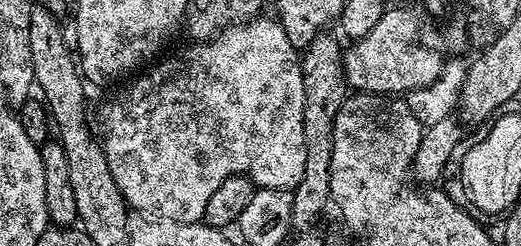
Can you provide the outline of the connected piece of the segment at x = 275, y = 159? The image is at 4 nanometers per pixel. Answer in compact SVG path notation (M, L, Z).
M263 18L237 23L213 39L192 42L192 47L168 59L160 58L143 73L148 75L140 74L134 80L127 99L117 100L108 109L103 151L109 161L109 173L113 173L113 181L117 181L117 189L121 189L132 212L174 223L198 223L209 197L229 177L248 175L256 188L281 192L295 188L301 181L301 173L305 173L301 55L285 37L278 18Z

